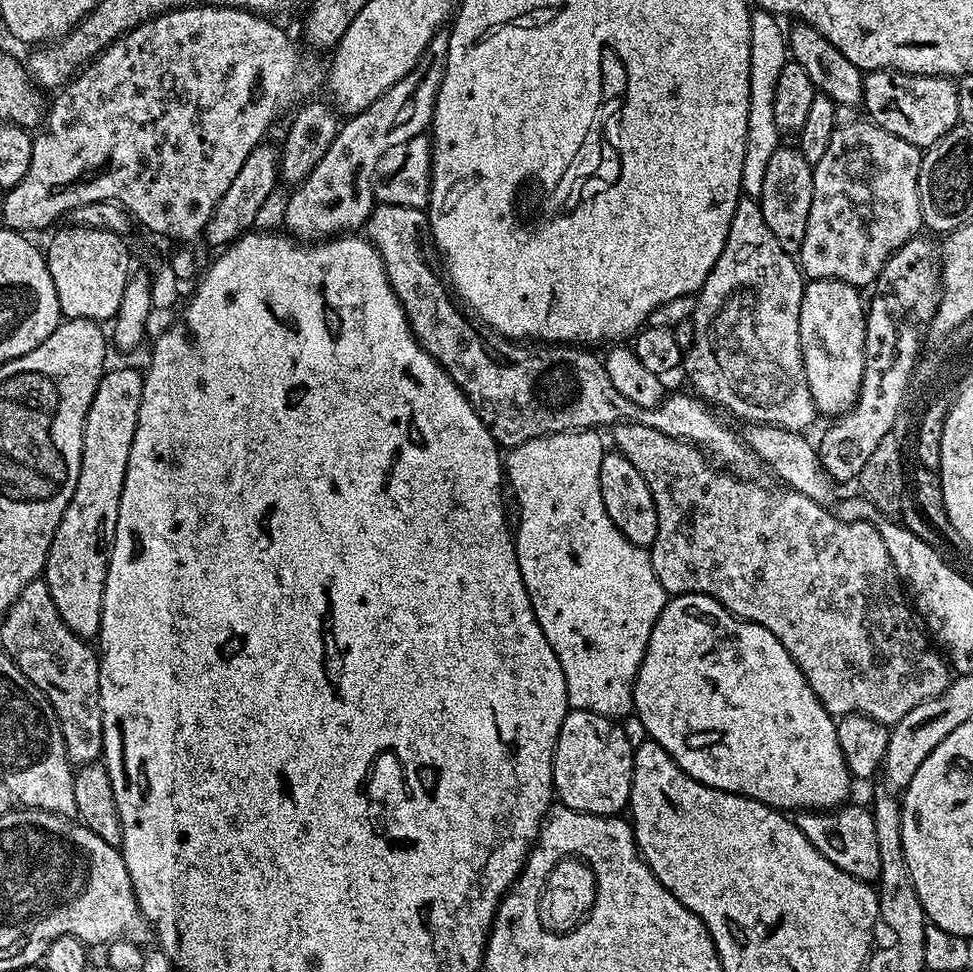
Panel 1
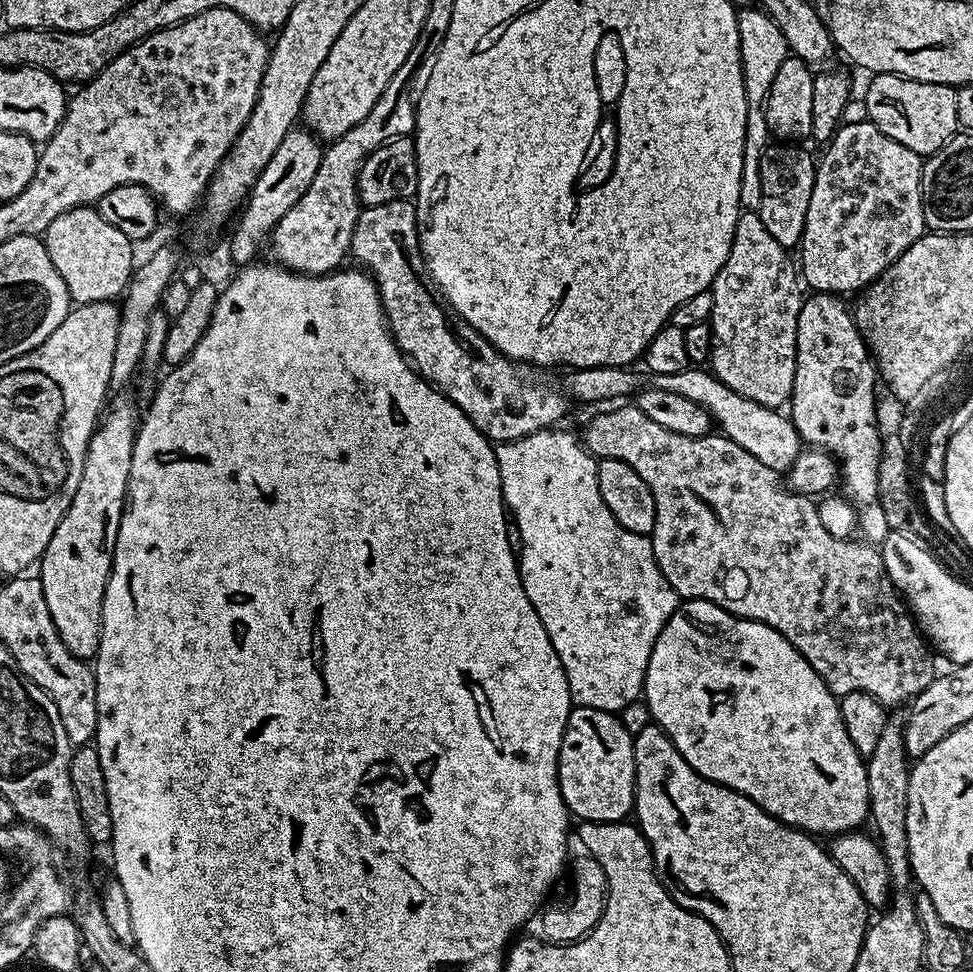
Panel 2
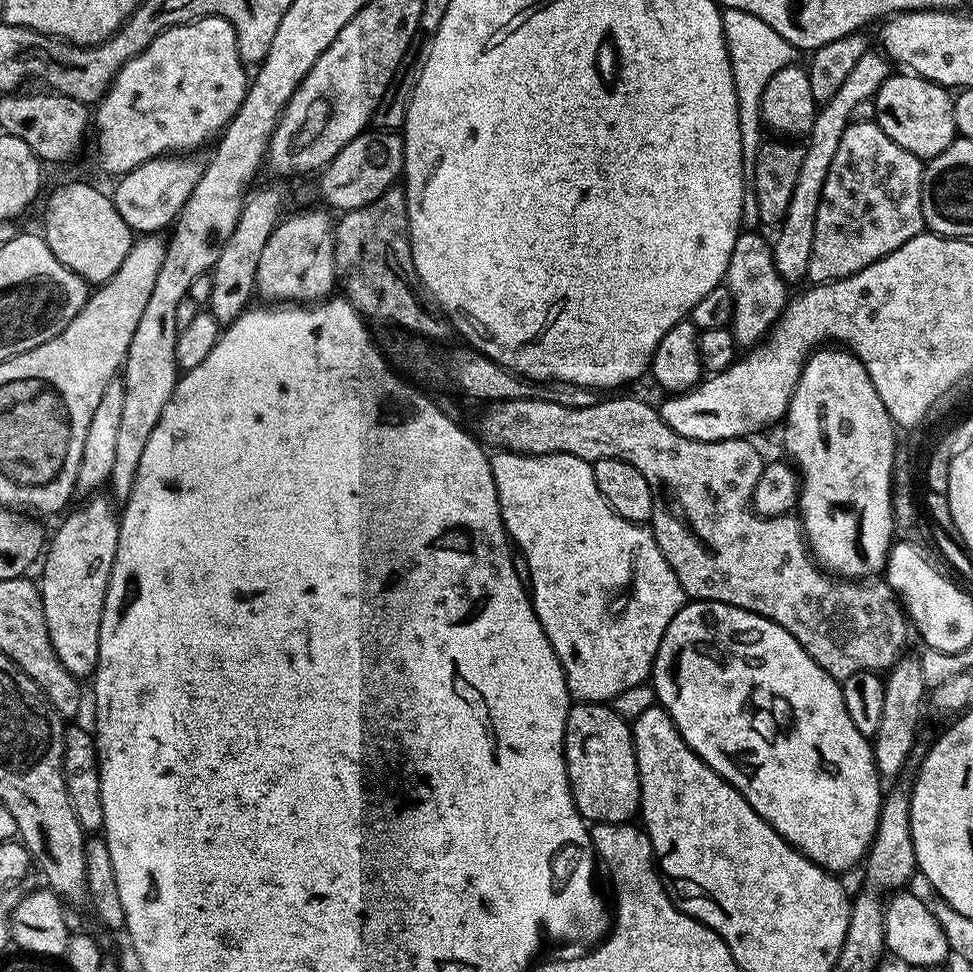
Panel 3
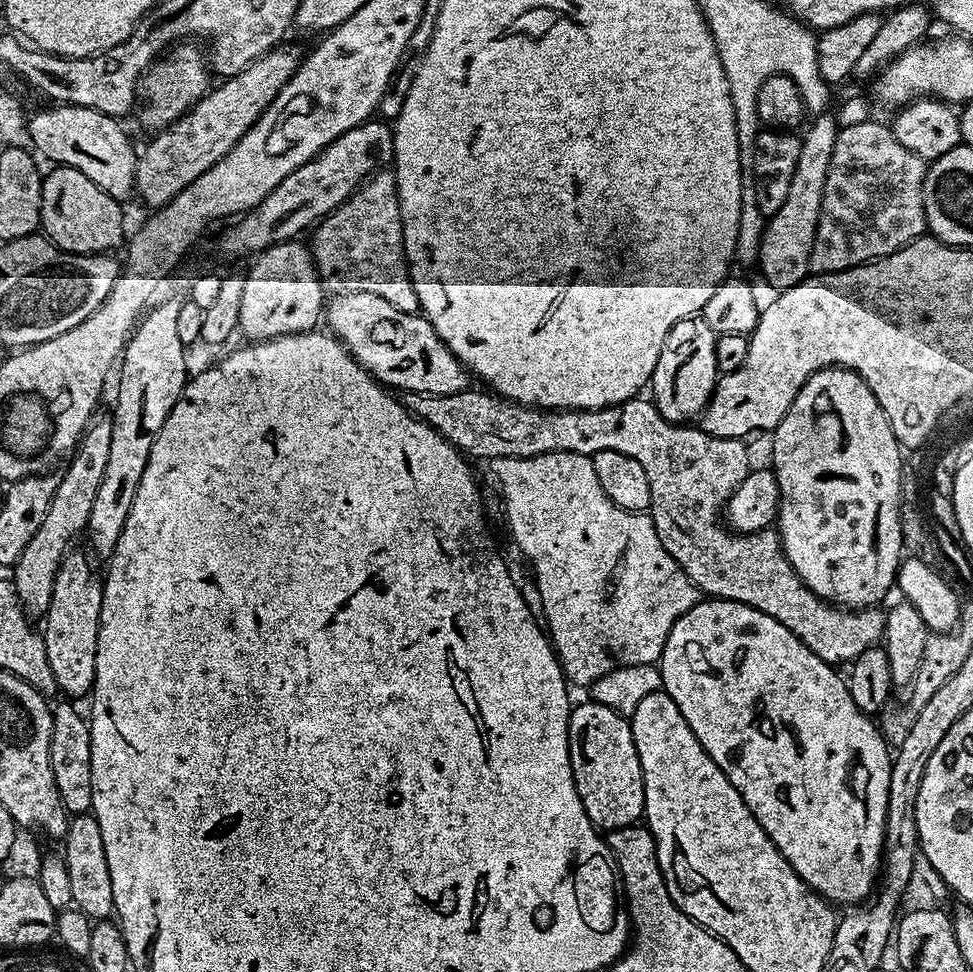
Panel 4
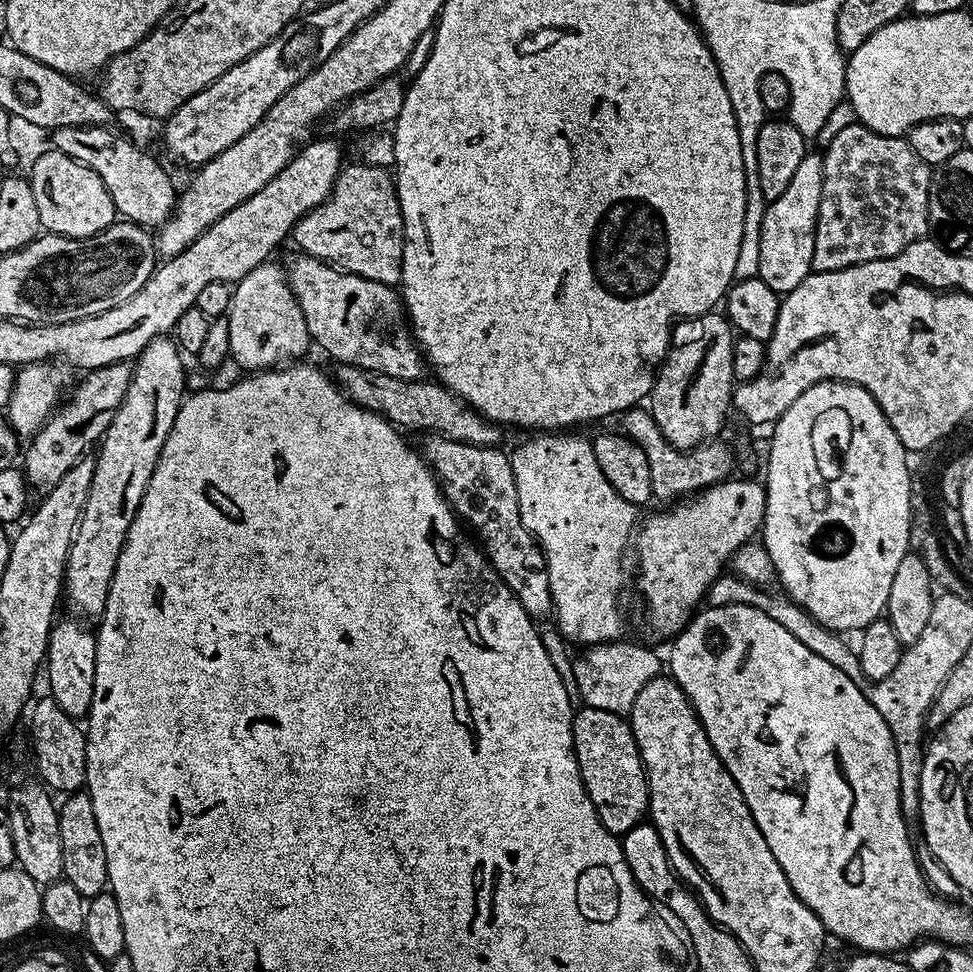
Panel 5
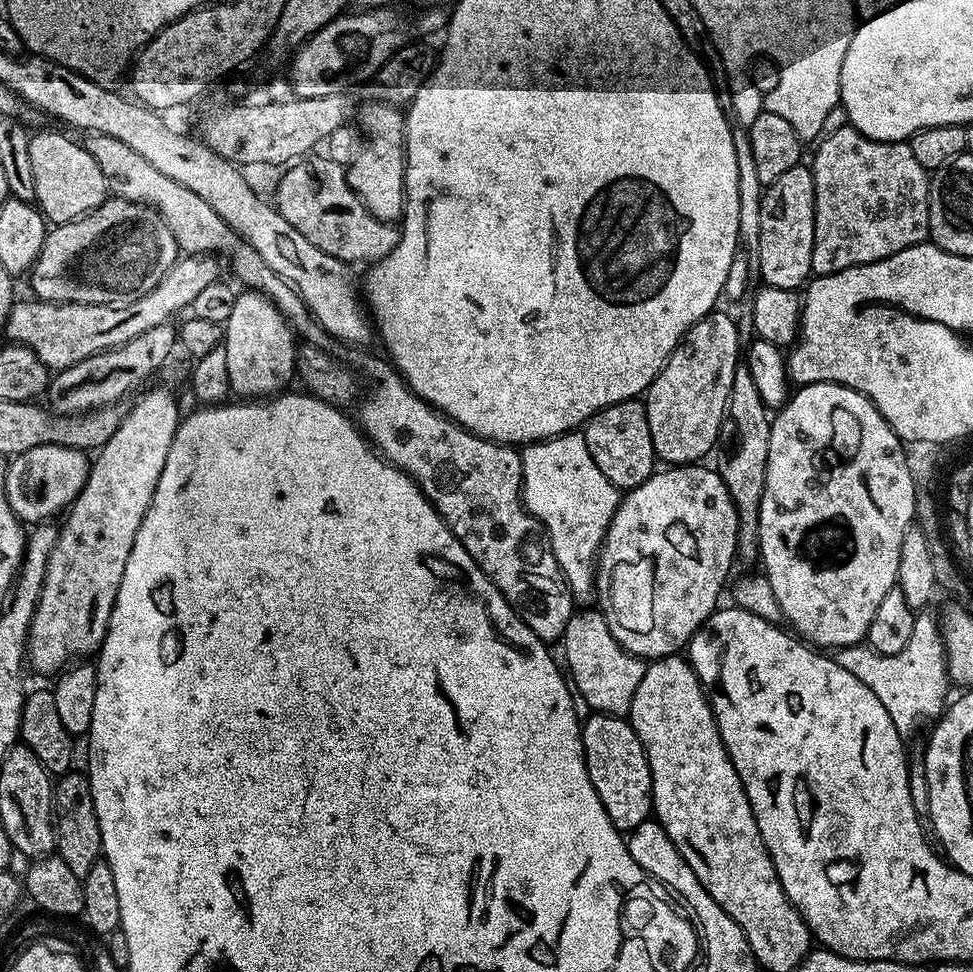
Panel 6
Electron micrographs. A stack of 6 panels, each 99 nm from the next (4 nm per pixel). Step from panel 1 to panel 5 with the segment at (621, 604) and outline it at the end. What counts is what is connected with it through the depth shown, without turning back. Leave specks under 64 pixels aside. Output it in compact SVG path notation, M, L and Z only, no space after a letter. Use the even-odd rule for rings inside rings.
M536 434L533 440L520 444L516 449L511 449L510 459L514 470L514 486L518 490L518 514L522 518L522 526L530 530L530 534L544 551L544 565L550 578L550 594L552 595L552 611L554 621L560 627L560 632L568 640L573 640L579 646L591 646L593 644L611 644L621 639L620 631L624 628L624 620L620 617L620 591L624 588L624 551L629 551L630 541L638 528L636 520L637 505L626 502L610 482L606 482L606 474L598 466L598 458L594 458L592 440L583 440L580 436L568 436L572 434ZM721 574L721 576L708 587L706 597L707 607L717 608L718 606L726 606L727 604L741 604L742 606L754 606L758 610L762 610L770 618L774 618L774 622L778 622L778 626L783 626L786 630L790 630L790 634L794 634L794 638L798 638L798 642L802 642L802 646L806 646L806 650L810 650L810 654L818 654L818 658L830 662L830 666L838 666L838 670L842 670L842 674L846 674L846 678L860 682L864 680L862 674L862 666L860 665L860 657L857 649L847 644L845 637L839 632L831 632L829 628L823 628L817 620L813 618L809 612L805 612L793 600L780 594L777 596L767 596L763 587L751 584L742 579L741 576L735 574Z

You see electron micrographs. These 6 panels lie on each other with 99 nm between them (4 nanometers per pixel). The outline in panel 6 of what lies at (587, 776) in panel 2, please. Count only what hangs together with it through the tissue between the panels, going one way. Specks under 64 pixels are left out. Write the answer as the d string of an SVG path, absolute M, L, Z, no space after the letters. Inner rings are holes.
M604 712L589 715L589 720L583 721L580 737L584 747L586 770L590 774L590 782L594 790L598 790L598 798L602 798L602 806L606 806L606 814L610 814L610 822L621 832L627 834L634 826L653 815L652 810L652 771L646 758L646 750L633 730L631 723L622 716L608 716Z

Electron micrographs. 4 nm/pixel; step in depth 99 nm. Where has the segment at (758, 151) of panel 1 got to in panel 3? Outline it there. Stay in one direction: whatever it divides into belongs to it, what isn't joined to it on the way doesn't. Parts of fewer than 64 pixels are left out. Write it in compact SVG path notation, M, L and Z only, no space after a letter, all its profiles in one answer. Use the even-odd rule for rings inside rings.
M733 8L723 9L724 33L726 34L726 46L728 47L728 57L730 66L734 74L734 90L738 98L738 122L742 130L742 158L744 159L744 173L742 182L742 218L741 225L745 229L752 230L760 224L758 214L758 198L754 198L754 162L762 143L761 137L756 137L756 127L761 127L760 99L762 92L766 89L766 82L773 78L778 70L791 65L794 58L794 49L782 34L774 34L762 18L754 18L754 14L746 14L742 10Z

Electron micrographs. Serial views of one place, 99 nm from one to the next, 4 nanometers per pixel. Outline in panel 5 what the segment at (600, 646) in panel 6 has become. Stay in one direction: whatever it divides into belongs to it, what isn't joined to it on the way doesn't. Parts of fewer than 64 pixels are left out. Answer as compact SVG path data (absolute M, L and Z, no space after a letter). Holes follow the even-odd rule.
M624 643L593 644L585 647L581 651L584 653L573 662L571 683L574 685L575 695L584 699L583 707L627 717L634 706L634 698L642 694L642 686L661 675L662 656L651 652L644 644Z

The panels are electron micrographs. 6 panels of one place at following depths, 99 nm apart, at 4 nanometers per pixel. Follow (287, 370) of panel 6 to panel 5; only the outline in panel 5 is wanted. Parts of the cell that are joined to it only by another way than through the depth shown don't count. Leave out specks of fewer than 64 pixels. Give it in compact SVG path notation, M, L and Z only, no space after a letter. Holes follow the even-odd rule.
M265 262L259 264L246 278L237 280L232 289L232 301L228 307L228 325L230 326L230 356L240 368L248 368L249 373L271 370L299 361L310 349L310 337L306 318L302 318L302 310L298 306L292 287L288 285L288 274L279 263Z

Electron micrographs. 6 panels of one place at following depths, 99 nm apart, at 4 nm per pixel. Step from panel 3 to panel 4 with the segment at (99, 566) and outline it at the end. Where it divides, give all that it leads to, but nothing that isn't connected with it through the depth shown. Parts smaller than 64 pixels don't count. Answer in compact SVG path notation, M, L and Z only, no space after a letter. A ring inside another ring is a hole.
M72 550L65 555L60 564L58 574L54 578L54 594L50 598L50 606L43 617L42 635L46 646L46 659L50 662L50 670L54 670L54 680L57 689L68 696L87 697L94 686L96 673L96 651L98 650L98 630L102 614L102 594L104 585L101 577L96 576L92 564L82 553Z

